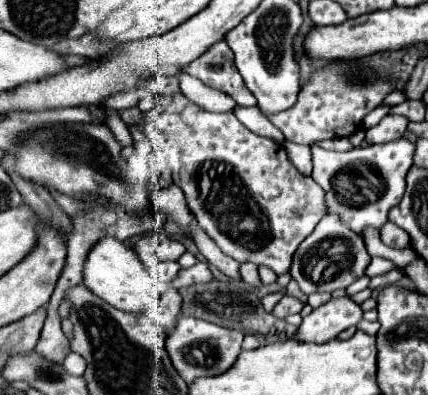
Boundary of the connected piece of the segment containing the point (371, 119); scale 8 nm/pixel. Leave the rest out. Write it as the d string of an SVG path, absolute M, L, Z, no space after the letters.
M379 106L379 108L375 108L373 112L369 112L369 114L363 118L363 126L365 126L365 128L371 128L371 126L379 124L379 120L381 120L383 116L387 116L387 114L389 114L389 108L387 108L387 106Z

